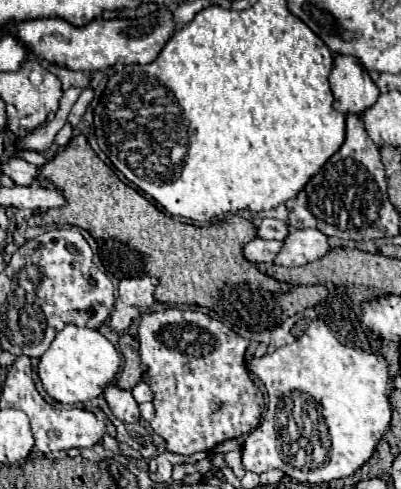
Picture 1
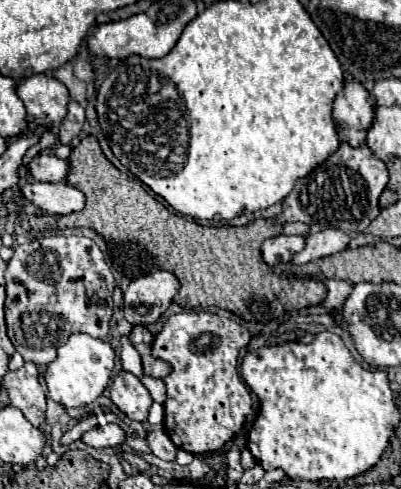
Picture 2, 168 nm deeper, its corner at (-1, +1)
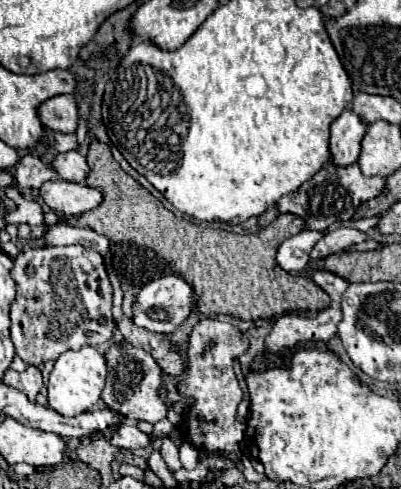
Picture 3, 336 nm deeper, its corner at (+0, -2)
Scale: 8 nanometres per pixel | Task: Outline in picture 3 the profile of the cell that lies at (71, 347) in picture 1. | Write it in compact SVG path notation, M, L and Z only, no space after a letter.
M86 345L78 351L64 351L54 363L54 369L48 379L48 407L68 417L90 411L100 399L106 373L106 359L94 347Z

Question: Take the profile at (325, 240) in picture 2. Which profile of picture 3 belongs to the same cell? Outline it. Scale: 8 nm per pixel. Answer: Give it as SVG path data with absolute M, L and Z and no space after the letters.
M336 229L328 235L324 235L312 249L310 253L310 259L316 261L316 259L322 259L322 257L328 257L332 253L338 253L338 251L344 251L356 243L362 243L366 239L366 235L362 231L356 231L356 229Z

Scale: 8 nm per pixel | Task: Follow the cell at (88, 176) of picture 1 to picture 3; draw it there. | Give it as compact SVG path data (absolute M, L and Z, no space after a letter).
M92 141L86 153L86 161L90 163L90 175L86 177L86 185L94 187L98 191L102 191L104 201L92 209L86 211L80 217L72 217L68 219L70 225L74 227L90 227L96 233L102 233L110 239L110 253L112 253L112 265L116 271L116 277L126 283L126 287L142 287L152 279L158 279L162 275L170 275L172 271L176 275L182 275L182 279L186 283L190 283L192 291L194 291L194 309L204 313L204 315L232 315L244 321L254 321L254 319L276 319L288 311L320 311L326 309L330 305L330 297L312 281L312 277L308 275L290 275L284 269L278 267L276 263L276 249L278 245L288 239L290 235L296 235L304 229L304 221L296 215L278 215L266 229L258 231L258 233L248 233L248 235L236 235L236 233L228 233L222 229L202 229L200 225L186 221L186 219L178 219L174 217L172 211L168 211L166 207L162 207L162 203L148 191L144 189L140 183L136 183L130 175L126 175L120 165L114 161L110 147L106 143L100 141Z

